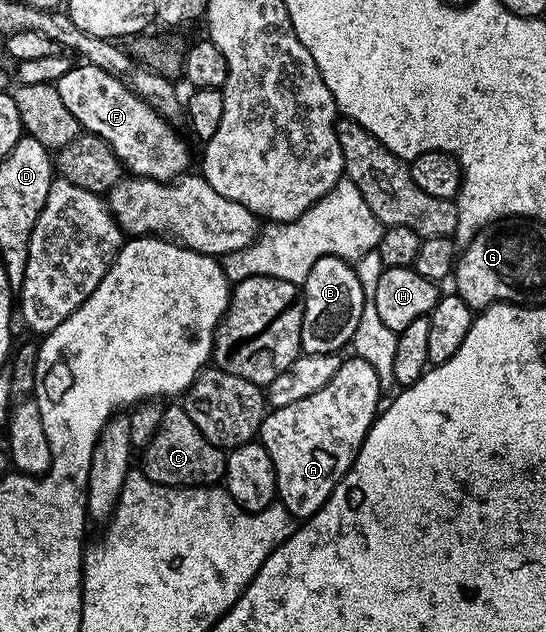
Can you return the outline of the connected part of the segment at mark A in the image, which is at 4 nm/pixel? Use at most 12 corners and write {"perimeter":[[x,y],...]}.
{"perimeter":[[349,357],[277,407],[258,441],[279,502],[322,509],[377,417],[382,388]]}

